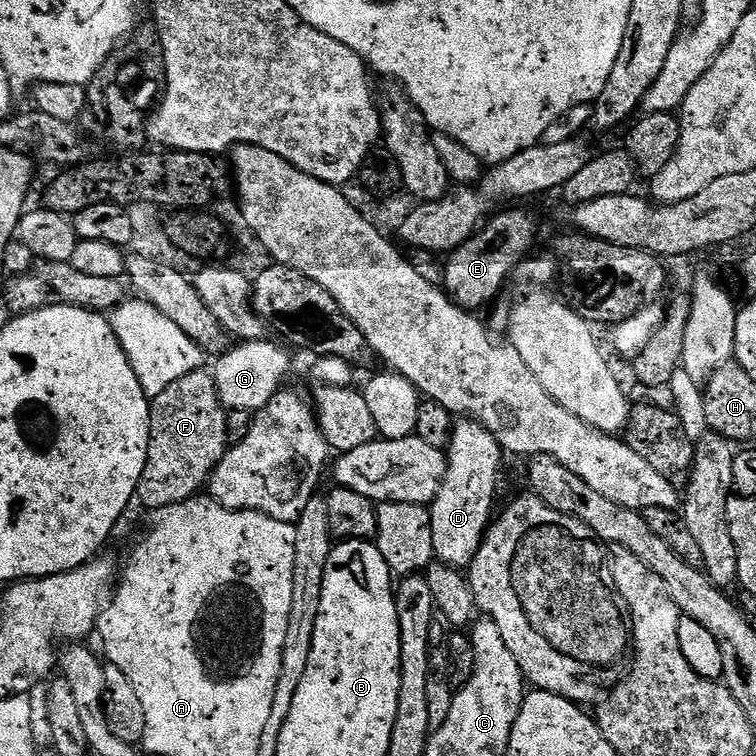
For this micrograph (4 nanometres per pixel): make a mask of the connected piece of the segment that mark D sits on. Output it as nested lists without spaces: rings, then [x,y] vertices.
[[[471,418],[461,419],[459,423],[453,434],[452,432],[450,434],[452,445],[447,445],[446,448],[448,469],[436,499],[430,505],[430,511],[435,557],[441,565],[464,570],[471,565],[472,559],[478,554],[480,543],[484,541],[484,534],[494,519],[492,507],[496,504],[496,483],[500,480],[500,463],[506,459],[506,453],[490,429],[483,428]]]

